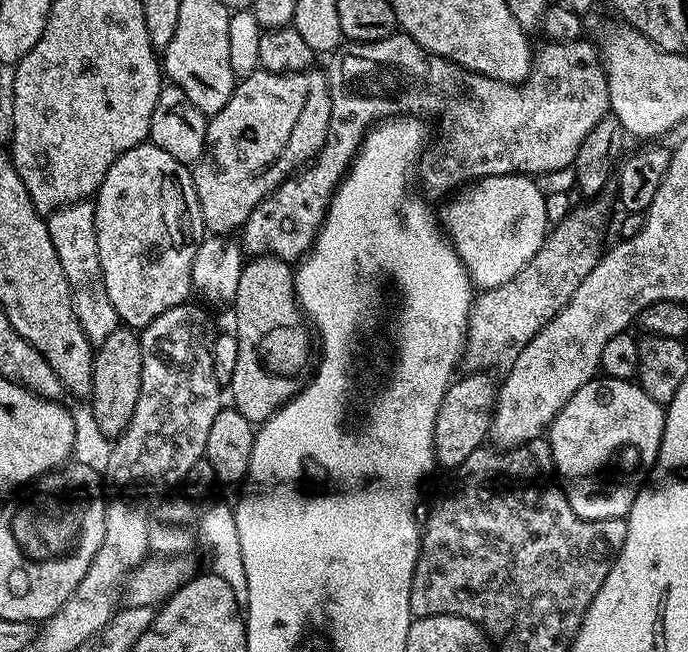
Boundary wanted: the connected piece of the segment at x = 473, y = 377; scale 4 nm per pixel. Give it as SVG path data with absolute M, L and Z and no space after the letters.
M479 372L464 376L455 379L444 392L438 418L435 419L436 461L448 470L456 468L485 443L491 431L492 414L496 407L498 386L495 379L488 377L491 375Z

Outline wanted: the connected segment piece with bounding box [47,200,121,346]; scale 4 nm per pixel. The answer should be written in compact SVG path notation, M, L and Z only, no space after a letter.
M80 200L76 204L68 204L47 217L50 238L54 242L54 250L58 254L58 262L62 262L62 271L66 273L66 282L70 282L74 314L78 318L84 337L93 346L105 342L121 323L119 314L114 310L114 302L110 302L110 294L106 294L106 282L102 274L102 262L98 258L98 238L94 226L95 203Z

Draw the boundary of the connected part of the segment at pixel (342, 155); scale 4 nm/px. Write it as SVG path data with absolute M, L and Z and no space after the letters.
M393 34L369 44L353 43L348 49L345 47L337 51L326 67L330 90L330 126L324 144L311 162L287 176L265 200L258 202L238 236L243 251L252 258L275 258L289 262L307 256L328 212L332 193L352 165L352 159L359 152L368 129L393 116L424 114L420 112L437 112L440 115L440 137L432 152L431 148L425 151L418 164L425 193L433 192L436 196L443 192L451 193L484 176L514 172L539 178L550 170L570 168L578 154L578 146L582 146L582 138L586 138L586 134L590 134L590 130L594 130L594 126L609 115L608 79L601 49L597 45L595 48L588 38L548 42L545 45L541 52L539 49L535 53L530 74L520 84L507 84L490 76L469 72L450 60L429 55L422 46L418 46L418 42L403 34Z

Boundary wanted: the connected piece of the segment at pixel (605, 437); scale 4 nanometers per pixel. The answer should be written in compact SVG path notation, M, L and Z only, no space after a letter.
M606 375L586 382L586 386L582 386L582 390L578 390L578 394L574 394L574 398L566 402L566 406L562 406L546 433L549 444L547 447L564 495L572 492L570 506L576 504L576 512L583 520L618 520L627 517L636 501L637 492L649 479L651 470L656 465L664 433L665 415L665 405L654 402L654 398L650 398L650 394L646 394L639 383Z

